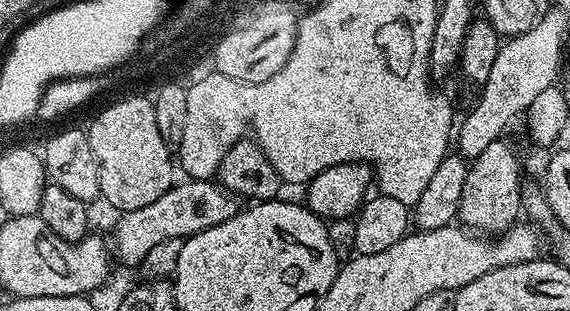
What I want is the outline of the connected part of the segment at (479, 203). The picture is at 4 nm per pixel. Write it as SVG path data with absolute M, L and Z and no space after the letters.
M506 139L488 143L488 147L484 147L484 151L480 151L480 155L476 155L469 162L464 179L464 192L460 194L457 220L467 230L477 231L482 235L505 233L519 220L523 184L522 165L518 162L517 151Z

